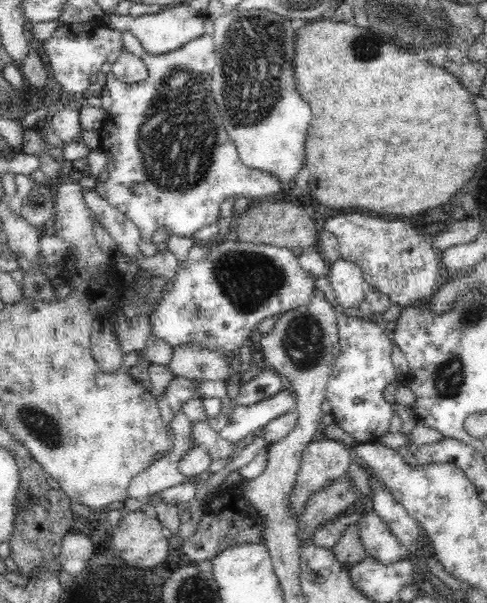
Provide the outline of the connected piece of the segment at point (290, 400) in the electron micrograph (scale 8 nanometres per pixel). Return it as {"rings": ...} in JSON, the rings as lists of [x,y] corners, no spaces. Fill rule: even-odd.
{"rings":[[[286,386],[273,397],[248,406],[237,406],[232,411],[232,421],[220,431],[220,436],[229,442],[247,441],[249,433],[259,433],[269,421],[295,410],[295,394]]]}

